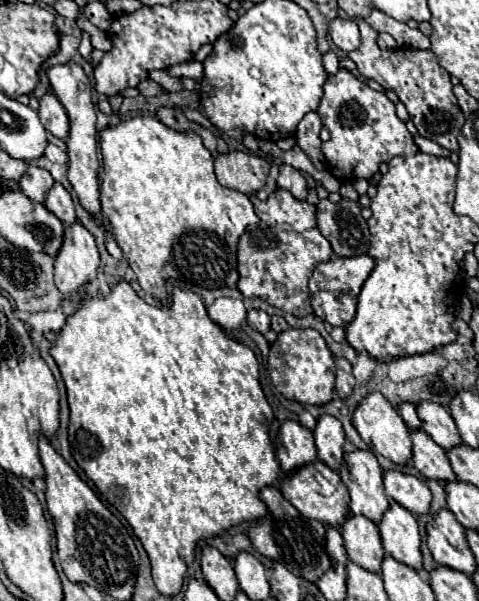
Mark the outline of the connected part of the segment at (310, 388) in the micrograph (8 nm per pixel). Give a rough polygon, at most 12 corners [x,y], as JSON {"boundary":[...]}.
{"boundary":[[288,328],[270,344],[276,390],[332,400],[334,356],[320,332]]}

